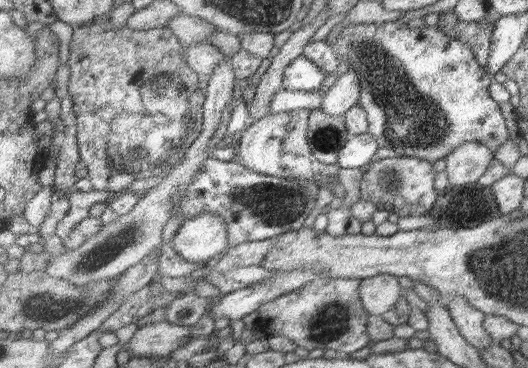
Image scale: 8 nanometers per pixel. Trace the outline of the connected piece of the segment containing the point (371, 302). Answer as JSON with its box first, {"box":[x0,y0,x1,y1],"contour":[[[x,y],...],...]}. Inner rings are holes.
{"box":[359,274,403,316],"contour":[[[381,274],[378,277],[361,280],[359,292],[363,308],[370,316],[384,316],[402,300],[403,288],[399,285],[399,277]]]}

